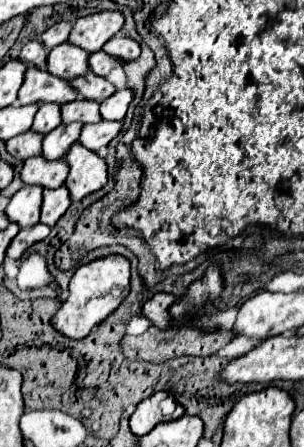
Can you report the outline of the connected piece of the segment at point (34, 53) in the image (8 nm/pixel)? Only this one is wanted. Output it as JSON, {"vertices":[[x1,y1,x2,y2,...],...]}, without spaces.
{"vertices":[[33,39,33,41,29,41,29,43,21,49,19,59,25,61,25,63,35,65,35,67,39,67,39,69,45,69,45,67,47,67,47,53,49,53,49,51,45,49,45,45,43,45,39,39]]}

